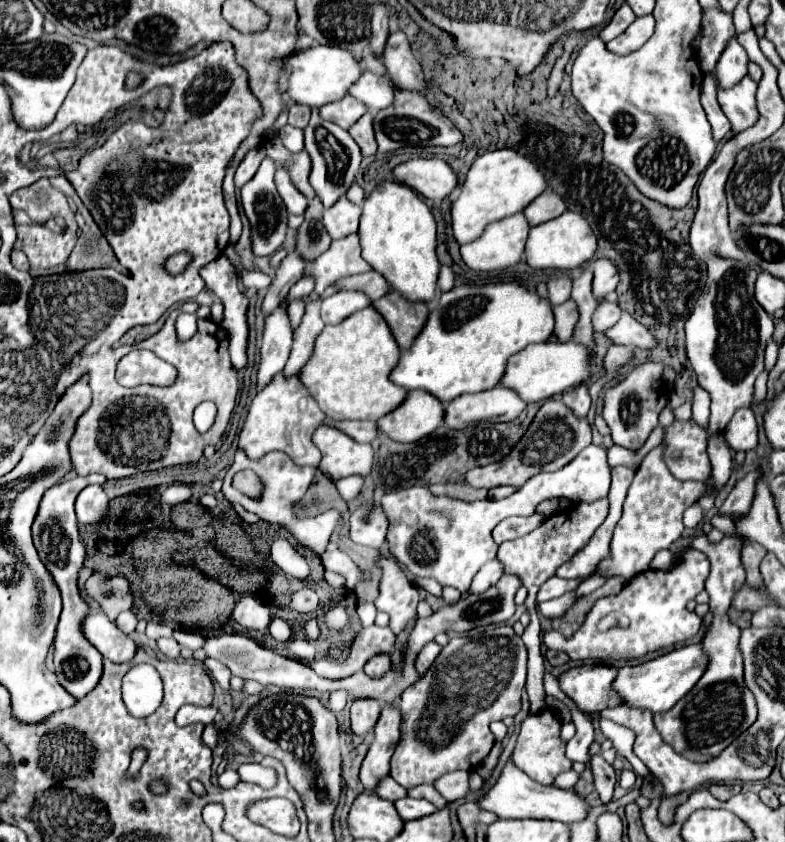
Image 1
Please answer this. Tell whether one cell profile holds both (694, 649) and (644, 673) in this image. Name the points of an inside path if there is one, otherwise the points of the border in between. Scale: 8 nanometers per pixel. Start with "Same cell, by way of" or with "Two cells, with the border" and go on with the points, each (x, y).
Same cell, by way of (670, 669)

